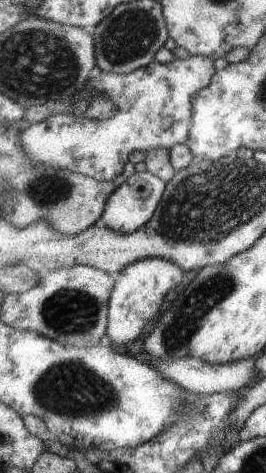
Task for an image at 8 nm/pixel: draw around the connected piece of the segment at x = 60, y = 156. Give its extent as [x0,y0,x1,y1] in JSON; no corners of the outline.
[19,55,217,182]

